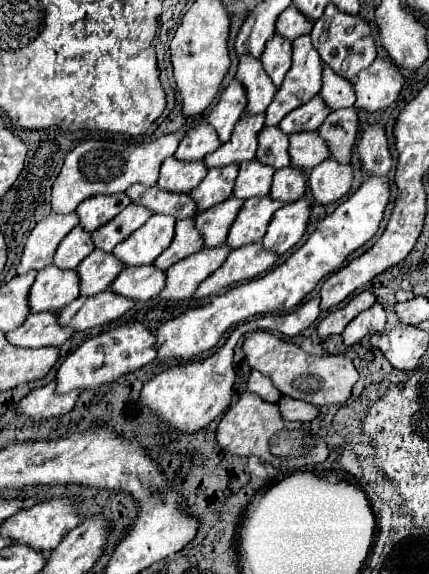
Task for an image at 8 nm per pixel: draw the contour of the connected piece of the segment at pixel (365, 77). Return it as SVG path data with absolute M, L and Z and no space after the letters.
M377 57L371 67L363 69L355 79L355 107L363 111L381 111L389 107L403 87L403 75L389 59Z

